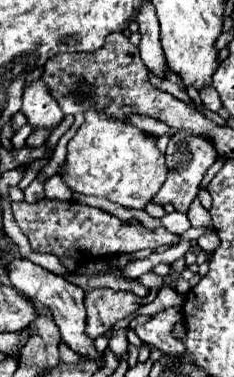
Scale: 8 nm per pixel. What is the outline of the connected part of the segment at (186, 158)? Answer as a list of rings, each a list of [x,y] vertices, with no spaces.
[[[185,131],[175,133],[175,137],[169,141],[169,147],[167,147],[167,165],[169,165],[167,181],[163,183],[159,193],[153,197],[153,203],[157,205],[171,203],[175,211],[187,213],[191,201],[197,197],[201,179],[207,173],[207,169],[215,163],[215,157],[217,157],[217,151],[213,149],[213,143],[207,141],[205,137],[193,137],[191,133],[185,133]]]

